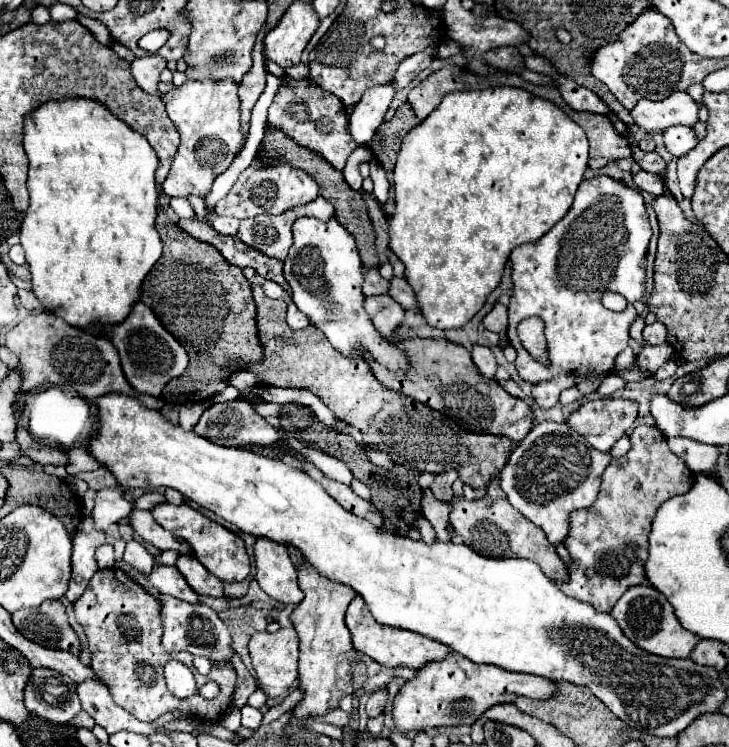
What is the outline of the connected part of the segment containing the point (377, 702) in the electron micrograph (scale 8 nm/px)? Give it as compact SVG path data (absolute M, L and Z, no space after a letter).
M378 690L378 692L370 694L370 698L368 698L368 702L366 702L366 708L364 708L366 714L368 714L368 718L376 718L376 716L380 716L380 714L384 712L386 702L388 702L388 694L386 694L386 690Z

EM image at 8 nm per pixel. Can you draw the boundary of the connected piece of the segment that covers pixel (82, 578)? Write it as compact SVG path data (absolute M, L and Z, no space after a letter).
M88 490L82 496L82 522L78 524L78 532L74 536L74 554L72 554L72 578L66 592L66 598L70 602L76 602L76 598L86 590L90 578L98 572L98 564L94 558L94 552L98 546L106 542L104 532L98 530L92 524L92 510L94 510L94 496L97 492Z

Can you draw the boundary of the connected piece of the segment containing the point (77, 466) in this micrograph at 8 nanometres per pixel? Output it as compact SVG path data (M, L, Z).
M84 448L68 450L68 458L70 458L70 464L66 466L66 471L72 476L76 476L78 472L89 472L98 468L98 462L92 456L88 456Z

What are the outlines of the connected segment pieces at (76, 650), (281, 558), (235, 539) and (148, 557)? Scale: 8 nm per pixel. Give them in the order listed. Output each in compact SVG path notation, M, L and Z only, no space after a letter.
M58 600L44 602L38 608L26 608L26 610L16 610L12 614L12 624L18 628L18 632L46 648L60 648L72 654L80 654L82 646L68 624L68 616L64 610L64 604Z
M266 538L254 542L256 580L260 588L274 600L284 604L300 604L304 594L298 588L298 574L284 544Z
M158 504L152 510L154 520L164 526L164 530L172 532L176 538L182 538L184 542L188 542L192 556L214 576L218 576L222 582L240 582L250 574L250 558L246 554L246 546L242 542L240 536L232 534L230 530L226 530L224 526L216 524L214 520L206 518L204 514L200 514L198 510L190 508L188 504L182 506L174 506L174 504Z
M136 540L126 542L124 560L128 564L132 564L136 570L144 572L144 574L150 574L150 570L152 570L152 554L140 542L136 542Z

